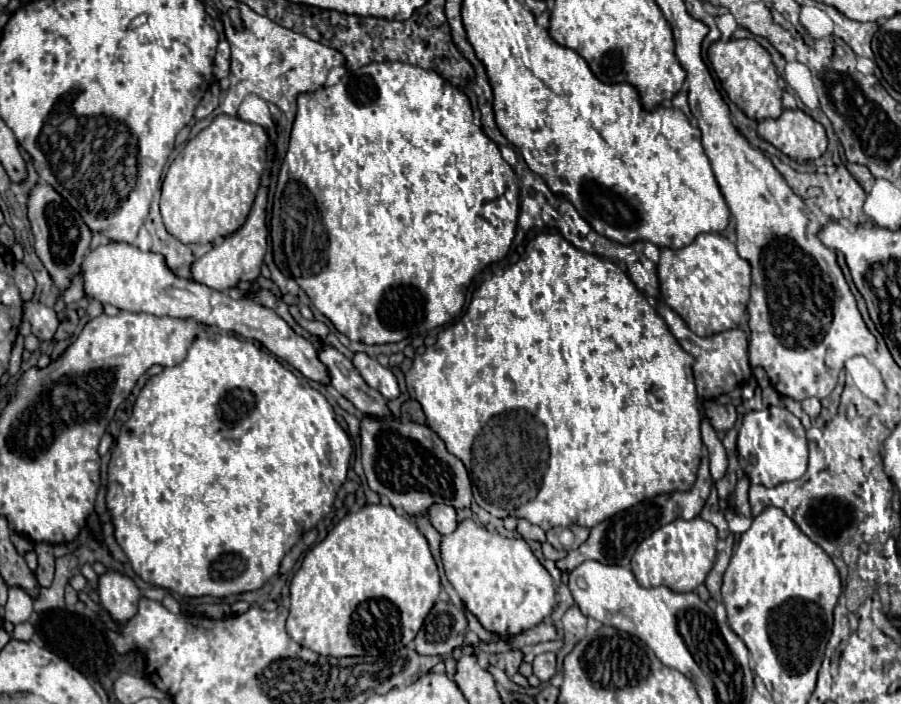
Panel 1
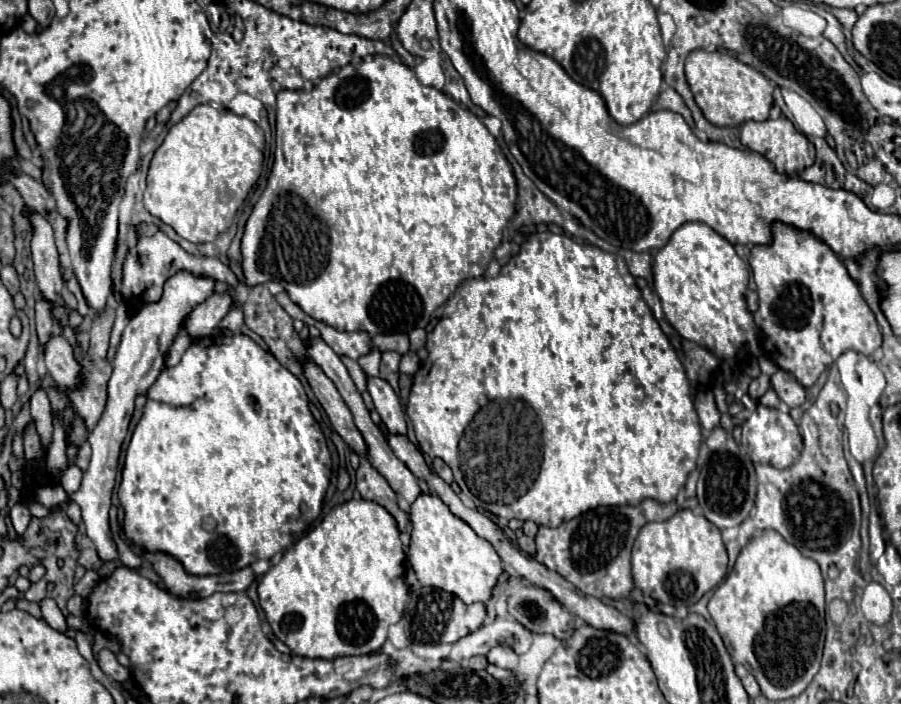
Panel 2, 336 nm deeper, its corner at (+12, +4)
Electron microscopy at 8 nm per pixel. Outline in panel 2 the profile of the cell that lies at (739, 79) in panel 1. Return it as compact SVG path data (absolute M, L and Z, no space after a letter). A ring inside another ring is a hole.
M694 50L686 58L686 80L694 94L698 108L710 124L736 126L748 120L766 120L772 108L772 82L758 70L738 62L726 52Z

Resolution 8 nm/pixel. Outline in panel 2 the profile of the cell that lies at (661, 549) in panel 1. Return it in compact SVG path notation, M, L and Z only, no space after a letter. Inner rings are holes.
M680 510L664 522L648 522L634 542L634 584L638 590L642 590L642 594L652 596L662 604L696 604L708 590L720 584L726 570L728 554L720 530L702 514L694 514L692 510Z

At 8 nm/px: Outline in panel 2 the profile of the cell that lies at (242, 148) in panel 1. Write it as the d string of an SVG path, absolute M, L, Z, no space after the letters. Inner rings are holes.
M210 104L192 108L188 116L168 130L164 142L154 152L148 170L148 188L144 192L144 208L152 216L170 224L176 234L188 242L214 242L218 234L230 228L236 210L242 206L250 188L260 178L264 162L262 148L264 132L256 122L224 108L212 108Z

